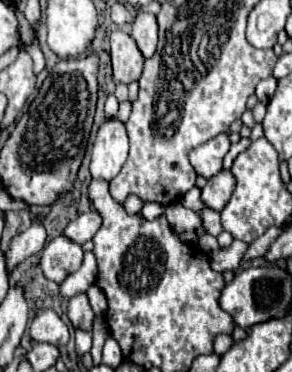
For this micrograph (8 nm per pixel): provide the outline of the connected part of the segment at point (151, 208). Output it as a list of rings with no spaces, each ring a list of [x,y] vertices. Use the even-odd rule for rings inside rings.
[[[146,203],[146,205],[142,207],[142,211],[140,211],[140,215],[142,215],[144,219],[148,219],[148,221],[154,221],[154,219],[160,217],[162,213],[164,213],[164,207],[158,205],[158,203]]]

